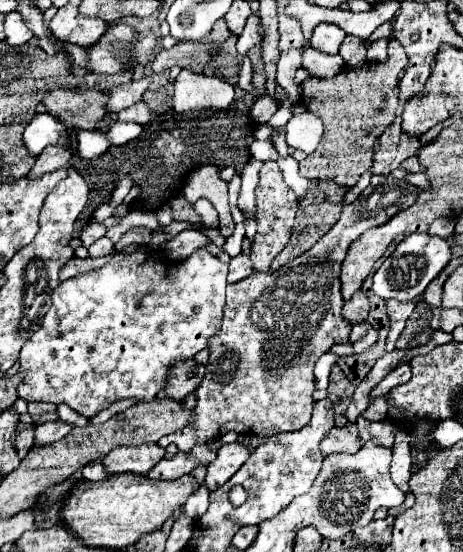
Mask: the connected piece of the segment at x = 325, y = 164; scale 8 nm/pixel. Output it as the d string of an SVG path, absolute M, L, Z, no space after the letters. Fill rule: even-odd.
M390 39L390 59L386 63L364 63L360 69L344 67L332 79L310 77L302 83L300 103L316 113L324 123L324 137L314 153L300 161L300 175L306 179L336 181L356 185L360 175L372 165L372 147L384 129L394 121L398 107L398 81L408 65L404 47Z

